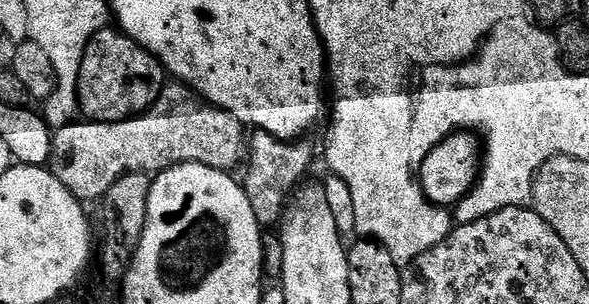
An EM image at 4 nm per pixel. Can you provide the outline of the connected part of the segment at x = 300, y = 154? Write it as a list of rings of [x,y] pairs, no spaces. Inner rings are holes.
[[[262,132],[252,135],[249,138],[249,153],[245,158],[247,179],[242,179],[241,185],[253,204],[253,212],[260,226],[270,228],[282,219],[293,191],[308,177],[306,174],[311,166],[311,146],[307,140],[284,140]]]

